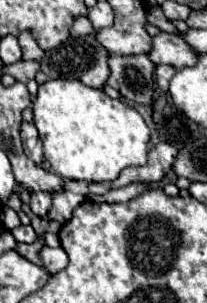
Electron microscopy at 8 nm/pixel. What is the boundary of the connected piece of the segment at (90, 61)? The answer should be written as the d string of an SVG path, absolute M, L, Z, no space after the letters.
M84 35L80 39L68 39L60 47L46 51L42 59L42 73L48 79L76 79L88 87L102 87L108 79L108 51L92 39L92 35Z

